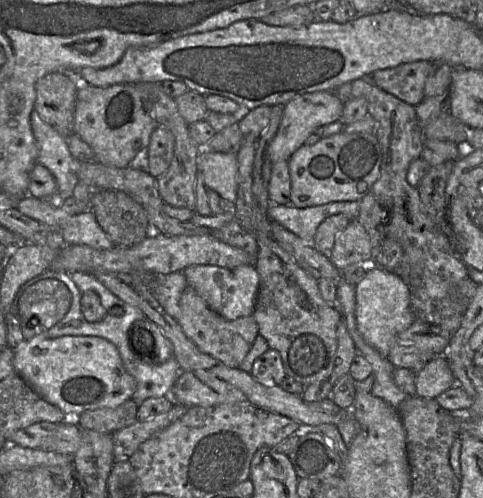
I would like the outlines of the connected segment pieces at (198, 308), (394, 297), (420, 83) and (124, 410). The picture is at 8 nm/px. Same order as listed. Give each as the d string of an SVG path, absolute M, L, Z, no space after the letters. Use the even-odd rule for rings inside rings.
M190 286L184 289L180 298L180 317L177 320L183 332L198 349L219 360L230 368L238 368L259 335L257 322L252 316L227 320L211 310L205 301Z
M369 265L364 277L355 286L355 321L357 330L365 342L375 348L381 355L387 357L396 336L415 322L408 286L397 275Z
M420 60L375 71L369 79L383 91L416 107L425 99L425 83L433 69L433 63Z
M129 399L115 408L84 411L76 417L76 421L81 429L113 434L138 420L137 409L134 400Z

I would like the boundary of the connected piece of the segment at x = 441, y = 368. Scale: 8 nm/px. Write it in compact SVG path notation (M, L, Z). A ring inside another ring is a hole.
M444 355L429 360L415 373L416 395L435 399L456 384L455 377Z

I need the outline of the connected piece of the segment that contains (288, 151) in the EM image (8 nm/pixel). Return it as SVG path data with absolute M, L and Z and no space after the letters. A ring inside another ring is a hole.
M321 91L301 95L284 106L281 122L276 135L268 147L268 156L272 164L288 160L294 152L304 145L306 139L319 127L338 122L344 103L333 91Z

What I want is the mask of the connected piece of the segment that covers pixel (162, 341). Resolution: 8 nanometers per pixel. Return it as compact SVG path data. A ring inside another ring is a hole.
M147 317L135 321L127 332L128 346L140 361L159 365L172 357L172 345L161 328Z

